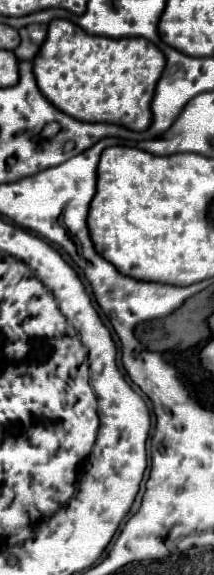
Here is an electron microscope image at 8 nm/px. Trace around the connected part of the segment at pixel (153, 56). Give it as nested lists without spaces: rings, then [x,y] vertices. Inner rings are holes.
[[[53,19],[47,37],[33,59],[33,73],[41,93],[73,119],[91,123],[113,123],[131,131],[151,125],[149,103],[163,73],[165,57],[147,39],[111,39],[87,35],[67,19]]]

